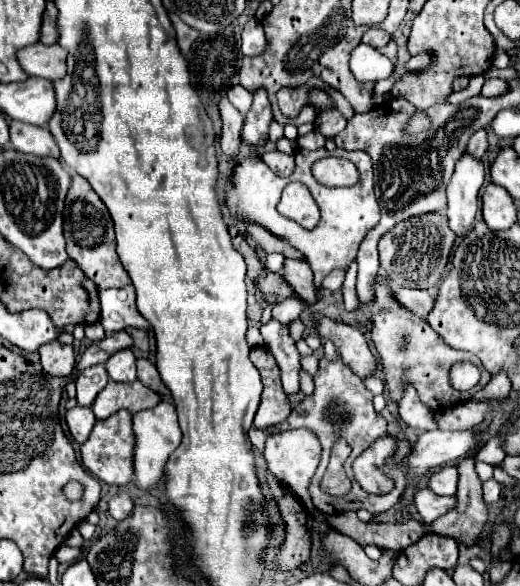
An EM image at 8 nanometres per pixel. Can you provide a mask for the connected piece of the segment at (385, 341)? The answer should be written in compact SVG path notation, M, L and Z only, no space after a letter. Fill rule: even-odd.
M388 281L374 285L374 299L372 299L370 311L372 311L370 335L372 335L374 347L380 355L384 379L392 381L392 385L388 385L388 389L390 389L390 399L394 403L398 403L402 399L402 393L404 393L402 381L408 381L408 385L412 385L418 391L420 401L426 407L430 407L434 413L440 413L442 409L450 409L454 405L470 401L472 395L490 381L492 375L484 369L484 365L480 363L480 359L476 355L448 347L442 341L442 337L438 333L434 333L434 329L428 325L428 321L418 321L418 317L414 317L414 313L406 313L406 309L402 309L402 305L398 305L398 301L394 301L394 291L390 289ZM456 361L470 361L482 371L482 379L474 389L462 393L462 391L456 391L450 387L448 371ZM388 371L392 371L392 377L386 377ZM394 383L398 383L398 385L394 385Z

